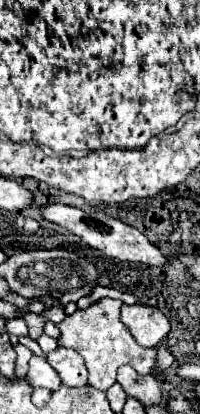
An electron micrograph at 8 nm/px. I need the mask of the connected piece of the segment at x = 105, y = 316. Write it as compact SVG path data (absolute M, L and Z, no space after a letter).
M101 298L85 310L75 310L63 322L57 324L57 328L61 330L61 336L57 340L59 346L73 348L83 356L85 366L89 370L89 384L97 390L107 390L115 384L115 372L121 364L133 366L139 374L149 374L157 358L157 348L143 348L129 334L127 326L119 318L121 304L121 300Z

